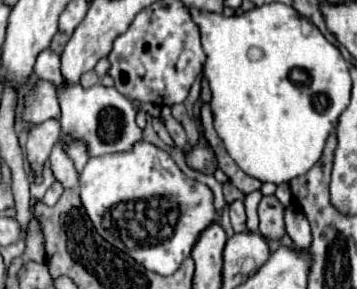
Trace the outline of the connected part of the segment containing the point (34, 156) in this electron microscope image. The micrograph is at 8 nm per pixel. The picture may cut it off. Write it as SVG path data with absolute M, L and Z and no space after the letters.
M47 120L35 128L31 128L29 138L27 138L27 160L31 164L31 170L35 174L35 182L43 182L43 166L49 160L53 144L61 136L61 126L57 120Z

